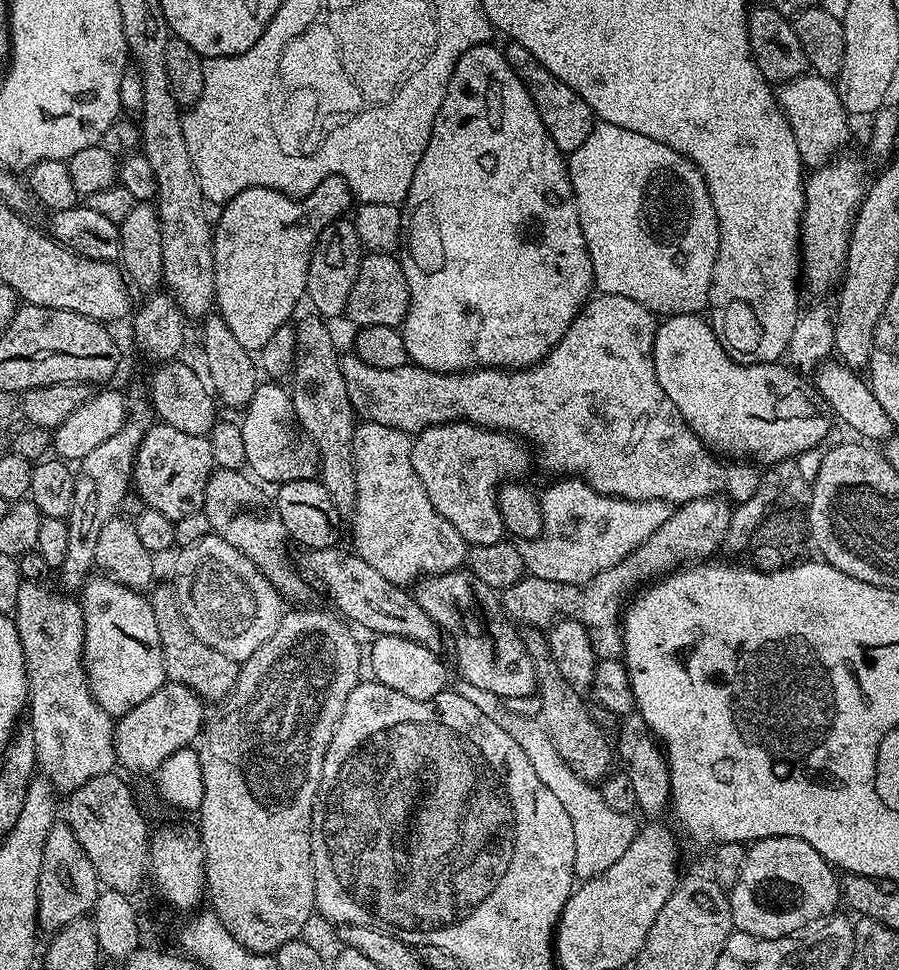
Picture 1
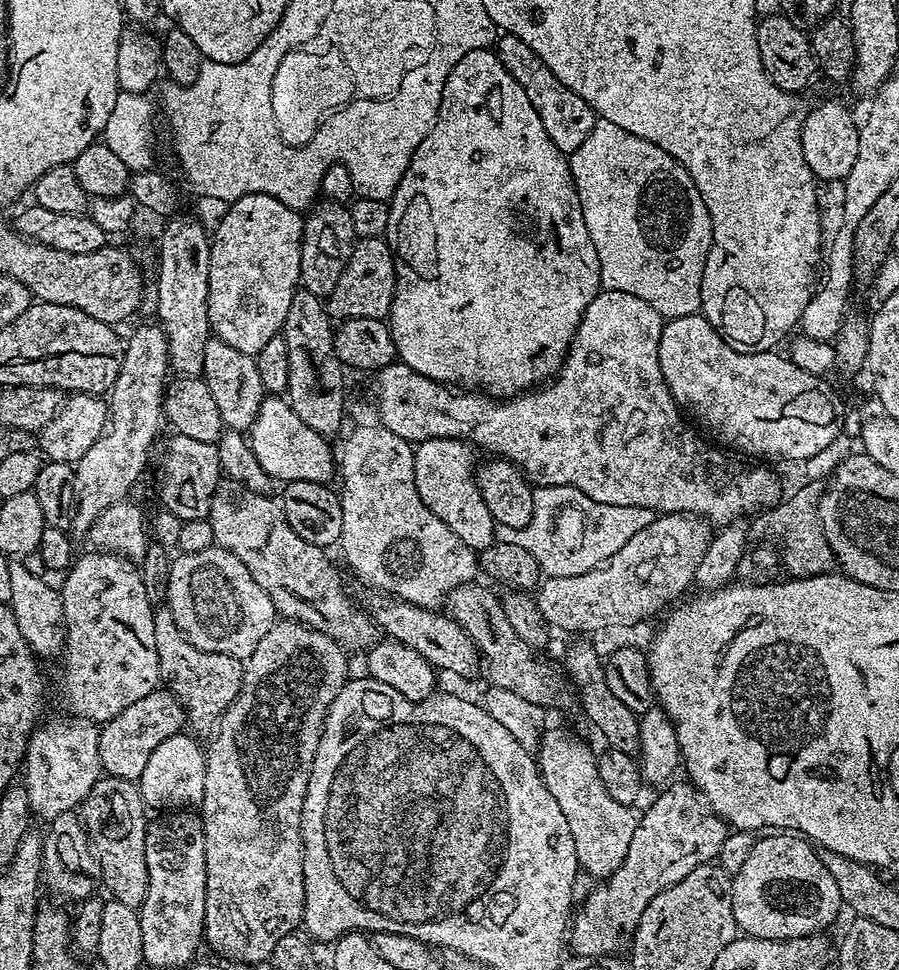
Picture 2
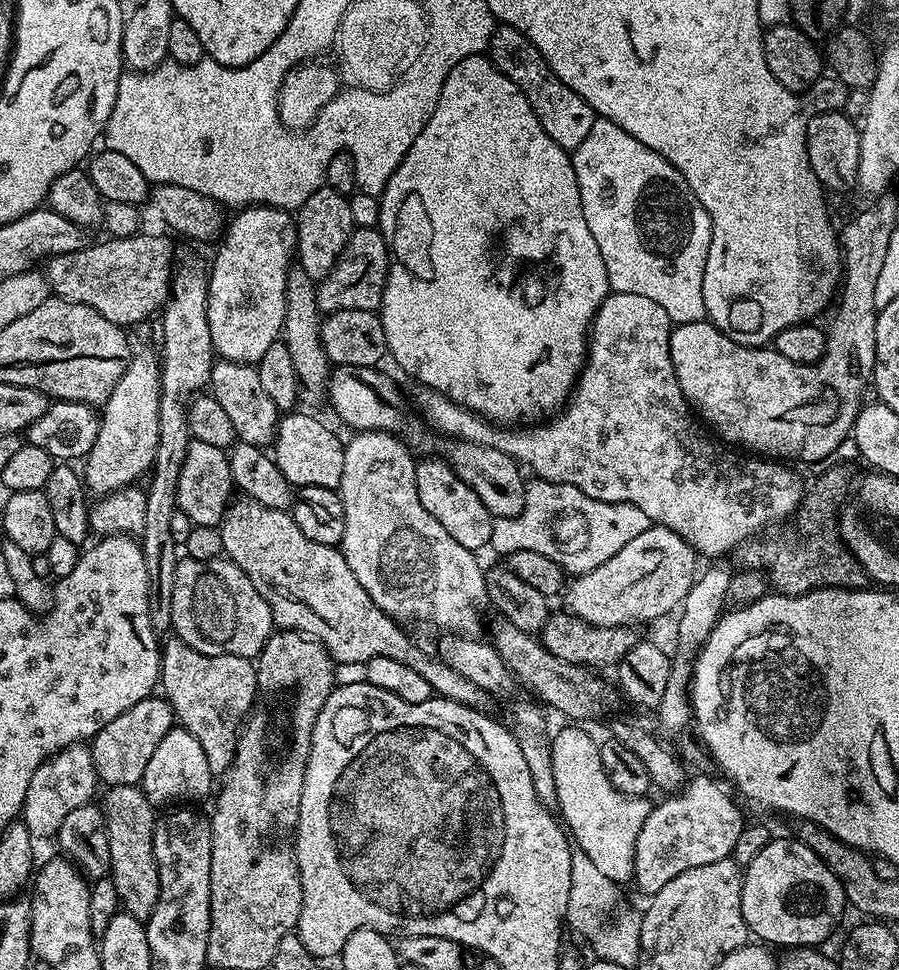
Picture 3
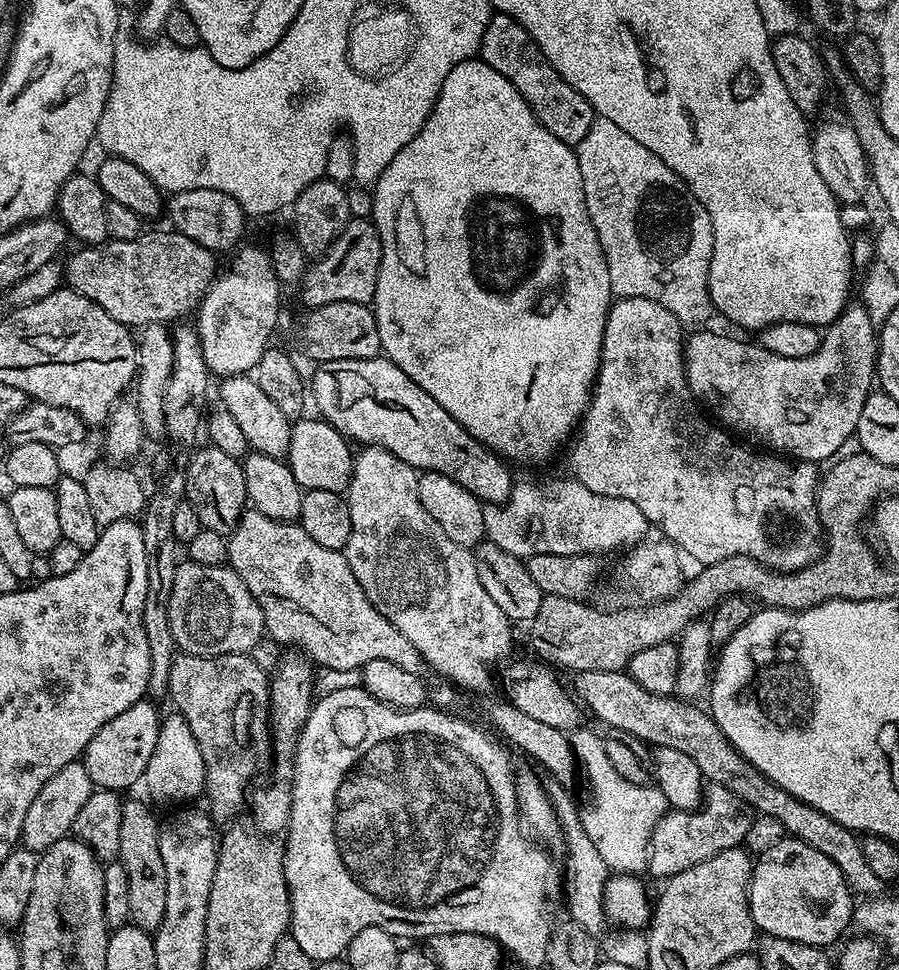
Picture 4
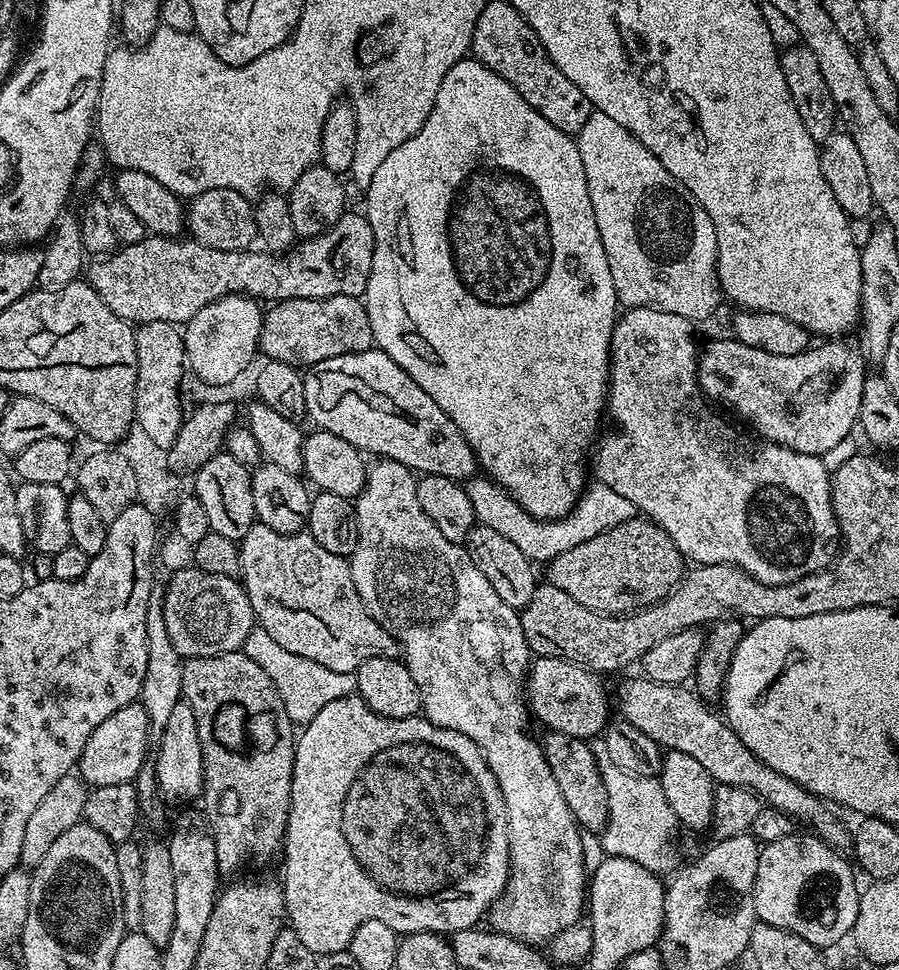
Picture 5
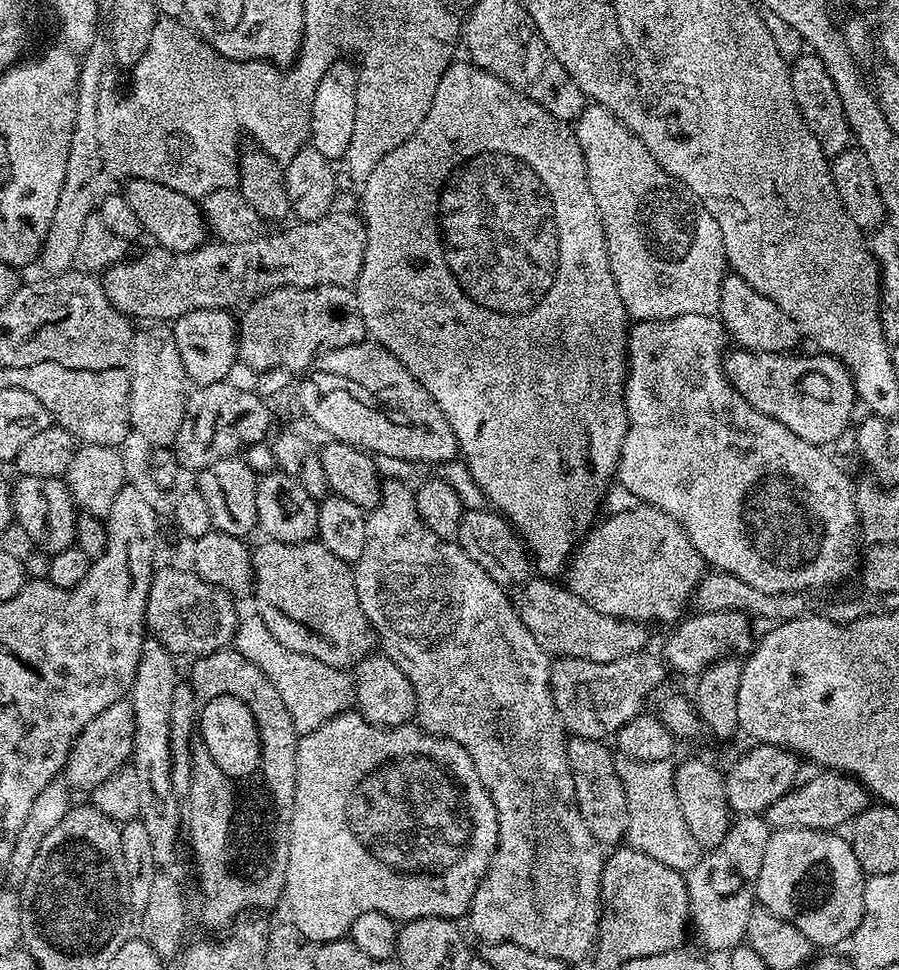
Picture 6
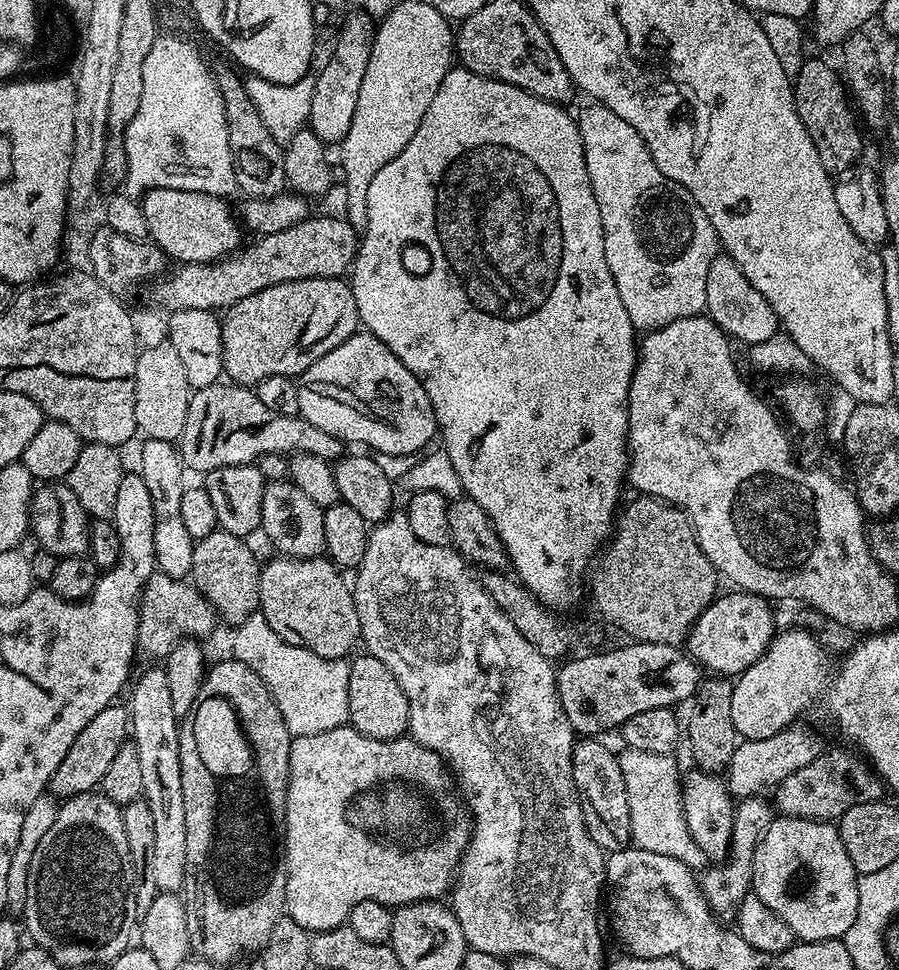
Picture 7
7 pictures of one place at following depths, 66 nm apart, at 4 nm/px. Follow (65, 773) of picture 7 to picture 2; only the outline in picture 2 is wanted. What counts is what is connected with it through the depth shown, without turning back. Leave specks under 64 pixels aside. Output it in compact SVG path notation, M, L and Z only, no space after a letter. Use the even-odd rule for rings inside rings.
M161 686L155 692L146 694L146 698L126 706L122 714L118 714L100 728L98 750L104 772L123 780L139 781L142 770L146 770L150 754L154 754L155 748L161 742L166 742L166 738L181 735L183 728L180 727L185 727L185 724L186 717L180 699L168 691L167 687Z

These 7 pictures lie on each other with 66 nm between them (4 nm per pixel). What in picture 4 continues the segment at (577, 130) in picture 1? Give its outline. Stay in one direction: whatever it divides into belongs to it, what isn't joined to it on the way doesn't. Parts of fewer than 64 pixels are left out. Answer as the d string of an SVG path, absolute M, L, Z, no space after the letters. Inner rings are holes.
M493 15L491 22L486 26L486 34L480 43L479 59L489 64L502 78L506 78L522 94L522 98L532 107L533 114L540 119L542 126L554 134L562 142L573 146L580 144L586 134L590 134L590 126L595 122L597 114L578 90L566 82L550 66L546 54L534 42L534 38L509 16Z

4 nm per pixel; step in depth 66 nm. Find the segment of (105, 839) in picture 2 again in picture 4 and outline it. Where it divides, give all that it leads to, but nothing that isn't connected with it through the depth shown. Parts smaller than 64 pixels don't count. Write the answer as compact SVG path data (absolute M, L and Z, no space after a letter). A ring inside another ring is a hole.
M125 799L122 803L122 838L120 839L120 854L118 862L126 870L126 878L128 879L128 885L130 886L130 920L136 927L147 932L149 934L155 933L157 926L162 922L162 916L166 914L166 866L162 866L162 853L158 851L158 838L160 837L161 821L156 820L156 816L143 804L140 800L128 800Z

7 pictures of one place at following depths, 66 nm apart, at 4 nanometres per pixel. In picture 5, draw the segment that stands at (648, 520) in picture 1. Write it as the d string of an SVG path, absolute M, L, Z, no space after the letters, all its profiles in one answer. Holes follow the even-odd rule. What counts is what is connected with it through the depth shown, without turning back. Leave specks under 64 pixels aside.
M475 476L464 487L471 506L474 507L476 520L498 531L498 534L505 535L514 546L518 546L522 554L538 564L546 564L558 554L565 553L622 522L635 519L638 514L632 502L627 501L622 494L615 493L610 486L599 482L591 483L572 511L558 520L539 520L530 515L507 491L500 489L488 477Z

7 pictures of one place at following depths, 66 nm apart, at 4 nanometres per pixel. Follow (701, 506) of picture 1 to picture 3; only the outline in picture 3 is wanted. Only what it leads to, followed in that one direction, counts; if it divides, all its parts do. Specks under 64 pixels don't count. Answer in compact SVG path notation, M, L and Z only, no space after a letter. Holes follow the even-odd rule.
M651 526L631 539L622 550L612 558L607 558L600 566L569 579L562 592L563 607L588 624L607 628L637 626L636 624L642 624L646 620L660 620L667 612L675 613L684 603L687 592L698 577L696 560L698 561L698 553L677 532Z

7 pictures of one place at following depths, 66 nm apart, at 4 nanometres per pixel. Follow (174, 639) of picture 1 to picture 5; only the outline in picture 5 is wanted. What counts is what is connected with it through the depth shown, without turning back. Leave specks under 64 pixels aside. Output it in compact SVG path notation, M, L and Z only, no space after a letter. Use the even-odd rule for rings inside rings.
M243 650L235 652L223 652L217 656L194 656L184 660L182 666L182 682L180 694L183 703L192 705L194 718L198 726L198 742L202 746L202 762L204 763L204 790L202 793L202 805L204 804L203 819L211 833L212 842L216 847L216 867L221 873L236 872L247 864L268 864L272 859L277 859L282 848L282 841L288 833L288 811L290 810L290 798L292 797L292 754L294 751L294 724L289 720L284 709L282 698L276 692L275 686L267 677L261 666L252 662Z

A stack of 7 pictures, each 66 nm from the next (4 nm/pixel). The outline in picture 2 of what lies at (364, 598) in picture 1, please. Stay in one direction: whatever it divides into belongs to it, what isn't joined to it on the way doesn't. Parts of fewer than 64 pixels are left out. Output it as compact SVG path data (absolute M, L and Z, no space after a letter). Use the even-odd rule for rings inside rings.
M372 594L368 604L366 603L366 611L377 629L387 639L402 642L410 646L410 650L418 650L418 654L422 654L422 658L426 658L426 662L430 662L432 667L441 673L453 672L456 676L476 676L480 672L481 675L480 651L470 638L470 634L466 634L466 630L462 630L460 623L452 619L451 615L432 608L414 606L396 596L383 594Z

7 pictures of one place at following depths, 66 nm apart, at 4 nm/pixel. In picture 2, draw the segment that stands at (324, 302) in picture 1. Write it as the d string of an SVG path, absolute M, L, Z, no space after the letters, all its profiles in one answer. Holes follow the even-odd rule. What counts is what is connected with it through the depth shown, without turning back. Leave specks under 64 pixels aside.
M325 199L323 203L317 203L304 216L300 283L306 290L310 290L310 294L327 298L334 286L338 286L338 278L342 278L342 270L350 262L358 237L348 208L343 203L330 199Z

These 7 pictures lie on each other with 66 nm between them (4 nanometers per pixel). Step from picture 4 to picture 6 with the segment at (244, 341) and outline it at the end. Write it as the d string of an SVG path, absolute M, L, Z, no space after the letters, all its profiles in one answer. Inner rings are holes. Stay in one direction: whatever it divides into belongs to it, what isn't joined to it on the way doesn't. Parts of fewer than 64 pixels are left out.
M231 311L191 312L171 325L170 335L176 341L182 365L193 385L227 381L232 367L238 364L238 320Z

